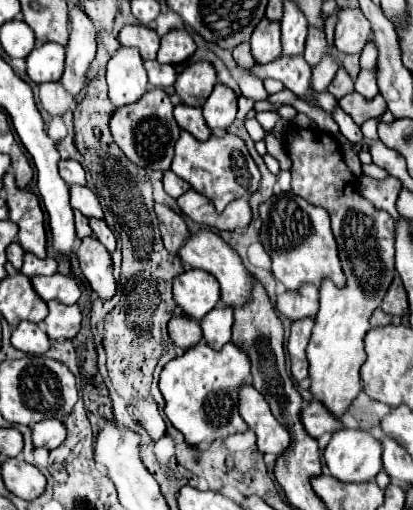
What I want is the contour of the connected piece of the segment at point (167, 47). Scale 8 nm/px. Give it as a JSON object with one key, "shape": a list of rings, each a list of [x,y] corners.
{"shape":[[[171,30],[161,38],[157,60],[161,64],[181,64],[183,60],[191,58],[195,50],[197,46],[187,30]]]}

